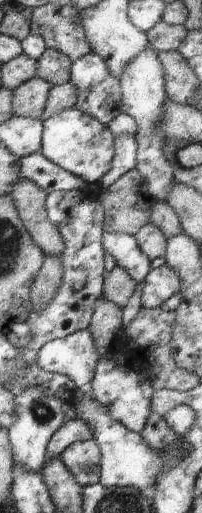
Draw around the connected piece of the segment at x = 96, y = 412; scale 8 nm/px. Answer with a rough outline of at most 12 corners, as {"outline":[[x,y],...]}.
{"outline":[[87,388],[76,389],[77,417],[100,452],[99,484],[136,488],[176,466],[176,446],[154,452],[112,418]]}

